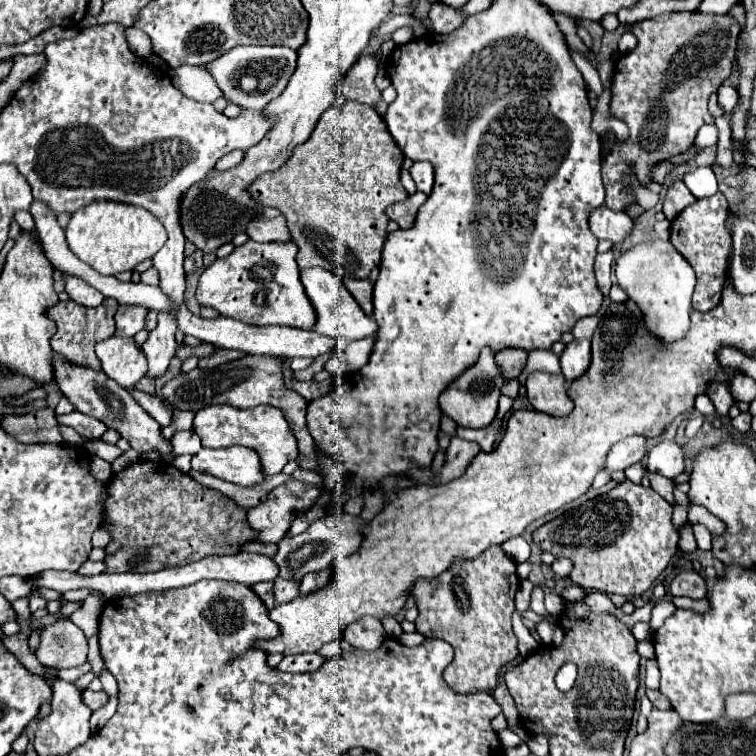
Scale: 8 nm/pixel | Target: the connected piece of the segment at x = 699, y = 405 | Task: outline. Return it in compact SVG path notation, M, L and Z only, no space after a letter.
M706 394L699 395L695 400L695 408L702 414L715 414L716 410Z

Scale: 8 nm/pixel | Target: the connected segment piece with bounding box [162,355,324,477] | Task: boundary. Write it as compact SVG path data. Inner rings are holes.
M246 355L238 361L220 365L216 369L194 369L186 375L178 375L176 379L168 381L164 385L164 399L170 401L176 409L186 409L186 411L198 411L206 405L212 403L228 403L232 407L240 407L240 409L248 409L248 407L256 407L260 403L268 403L278 407L286 421L292 427L292 433L298 441L298 459L300 459L300 469L306 471L316 471L324 477L324 473L318 467L318 455L316 455L316 443L312 439L312 435L306 429L306 405L308 401L304 397L300 397L296 391L288 389L284 383L284 359L280 357L268 357L268 355Z

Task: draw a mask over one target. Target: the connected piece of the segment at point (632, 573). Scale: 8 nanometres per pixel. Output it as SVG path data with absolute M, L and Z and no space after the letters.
M622 481L606 495L564 511L532 533L534 543L554 557L572 561L568 579L608 595L642 595L670 565L678 551L678 531L672 525L672 505L654 489Z

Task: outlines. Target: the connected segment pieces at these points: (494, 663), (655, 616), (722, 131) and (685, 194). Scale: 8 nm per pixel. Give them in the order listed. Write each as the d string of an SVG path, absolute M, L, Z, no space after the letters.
M492 545L472 561L454 561L452 569L448 569L434 581L418 581L414 585L412 595L418 603L418 617L414 621L416 631L424 637L444 639L454 647L454 661L444 671L444 679L454 691L492 691L498 685L500 667L518 657L518 639L512 631L514 595L518 587L520 579L516 575L516 563L502 551L500 545Z
M660 599L658 603L656 603L656 607L654 607L654 611L652 611L652 619L650 619L650 625L652 625L652 629L658 629L660 627L660 623L668 617L668 615L672 615L676 611L676 605L672 603L672 599Z
M724 115L722 119L714 119L714 125L718 127L718 157L716 161L722 167L728 167L734 163L732 159L732 131L730 131L730 115Z
M678 181L678 183L674 183L674 185L668 189L666 201L672 201L672 203L674 203L674 211L664 211L666 219L672 221L682 209L686 209L686 207L692 205L692 203L696 203L696 197L694 197L694 195L690 197L688 187L686 187L682 181Z

